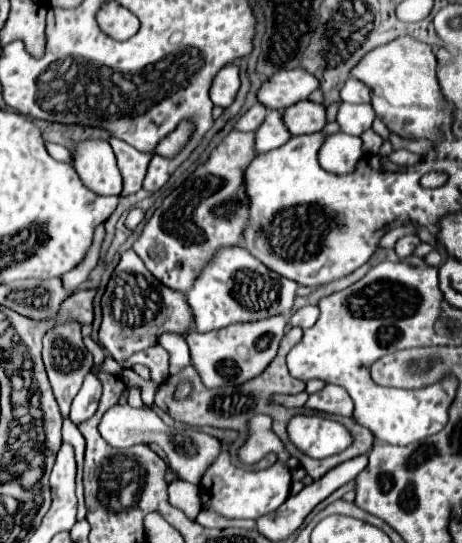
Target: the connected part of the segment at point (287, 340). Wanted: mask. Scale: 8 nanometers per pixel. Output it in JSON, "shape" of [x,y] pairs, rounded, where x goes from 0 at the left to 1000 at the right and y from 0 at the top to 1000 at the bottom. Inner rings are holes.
{"shape":[[[630,604],[617,622],[608,626],[608,637],[604,637],[604,648],[600,648],[600,659],[591,659],[591,667],[556,692],[556,696],[543,696],[539,703],[530,703],[530,711],[483,711],[478,718],[452,718],[439,703],[435,703],[435,692],[422,689],[422,678],[409,670],[405,678],[396,678],[387,689],[374,689],[366,692],[344,715],[340,715],[340,726],[335,726],[335,744],[357,755],[361,762],[409,762],[409,785],[465,785],[465,788],[504,788],[504,792],[517,792],[517,803],[502,814],[498,825],[500,851],[513,851],[513,831],[526,820],[526,808],[532,807],[535,792],[539,792],[539,773],[556,762],[582,762],[591,770],[589,792],[617,818],[617,825],[630,836],[649,849],[652,860],[656,860],[665,873],[677,882],[688,884],[701,873],[708,873],[716,862],[725,862],[729,855],[747,851],[747,847],[760,847],[768,840],[781,840],[781,836],[794,836],[807,818],[812,818],[812,807],[807,807],[807,796],[790,792],[790,785],[773,785],[773,777],[762,768],[719,766],[719,770],[732,777],[742,777],[768,803],[768,814],[738,836],[725,836],[725,840],[712,840],[695,847],[677,845],[667,838],[647,831],[623,808],[621,803],[621,781],[623,773],[641,761],[675,762],[682,764],[684,757],[654,751],[619,751],[613,746],[591,744],[591,729],[595,726],[613,726],[613,729],[630,729],[630,726],[647,726],[660,718],[660,703],[634,696],[617,674],[617,656],[621,648],[630,645],[630,637],[639,637],[652,622],[656,608],[652,604]],[[392,696],[418,696],[422,703],[422,715],[418,715],[418,726],[396,737],[396,740],[383,740],[374,737],[374,718],[379,711],[392,703]]]}

